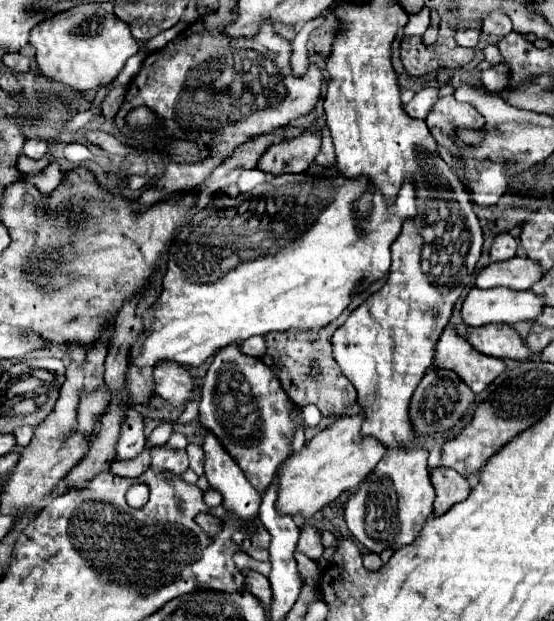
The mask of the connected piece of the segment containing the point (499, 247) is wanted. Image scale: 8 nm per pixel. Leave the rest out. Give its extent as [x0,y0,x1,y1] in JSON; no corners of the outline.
[489,232,517,262]

